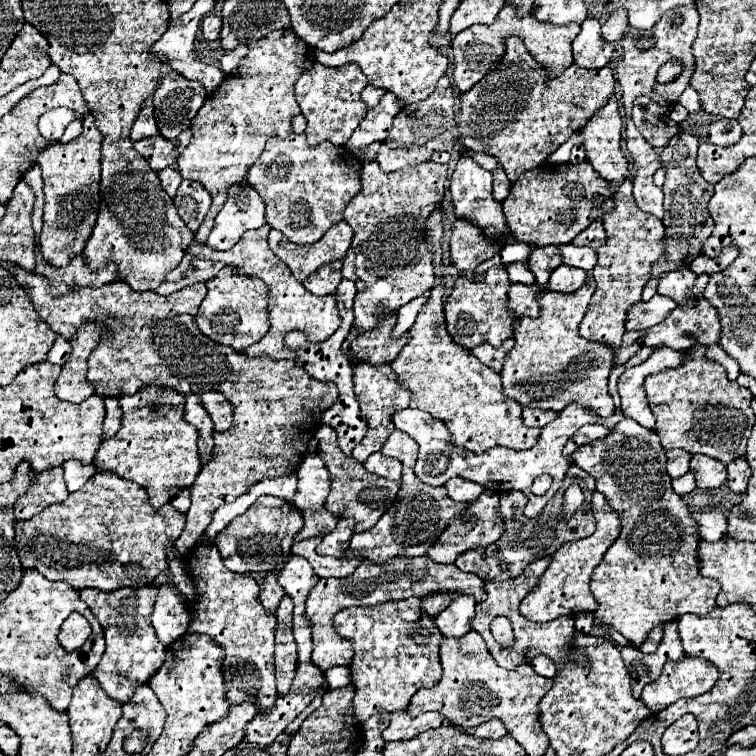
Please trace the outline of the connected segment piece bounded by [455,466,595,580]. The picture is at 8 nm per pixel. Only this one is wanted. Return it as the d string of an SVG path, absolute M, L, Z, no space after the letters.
M571 466L564 478L563 487L565 490L572 484L578 484L581 490L585 492L585 502L583 506L575 512L575 516L569 522L561 520L561 502L563 502L563 488L559 488L559 492L553 496L553 500L543 508L543 512L535 518L527 518L523 514L523 508L527 504L527 496L519 490L509 490L505 492L505 532L501 534L501 538L497 542L493 542L489 546L489 550L485 548L471 548L467 552L463 552L455 564L463 570L463 572L473 572L483 580L507 580L507 578L515 578L519 576L527 564L531 564L533 560L551 556L561 542L571 542L571 540L579 540L579 538L587 538L593 534L595 530L595 518L591 514L591 494L595 492L595 478L591 478L589 474L585 474L578 466Z

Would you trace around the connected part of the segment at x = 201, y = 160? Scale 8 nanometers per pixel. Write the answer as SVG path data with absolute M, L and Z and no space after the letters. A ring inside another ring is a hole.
M273 30L269 32L265 38L251 42L249 44L249 54L245 56L245 62L241 64L241 70L237 70L237 74L227 76L219 90L215 90L213 94L207 96L205 104L199 108L197 116L191 122L191 130L193 130L193 138L189 142L189 146L183 150L183 154L177 158L177 166L183 178L191 178L201 182L211 198L213 204L209 208L209 214L205 216L201 228L195 234L197 242L205 242L207 236L213 230L213 222L217 212L223 208L225 200L227 200L227 190L229 186L233 186L235 182L243 180L249 166L259 158L261 150L265 148L265 142L269 136L279 136L285 138L287 134L291 134L291 118L295 114L299 114L299 106L293 94L293 86L297 82L297 78L309 70L309 66L313 66L313 50L307 46L307 42L301 42L301 38L297 38L291 30Z

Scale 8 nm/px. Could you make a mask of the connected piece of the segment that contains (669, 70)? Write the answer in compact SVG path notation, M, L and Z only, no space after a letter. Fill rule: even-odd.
M671 60L671 62L667 62L667 64L663 64L663 66L659 68L657 80L659 80L659 82L671 82L671 80L675 80L675 78L679 76L679 72L681 72L681 70L683 70L681 62Z

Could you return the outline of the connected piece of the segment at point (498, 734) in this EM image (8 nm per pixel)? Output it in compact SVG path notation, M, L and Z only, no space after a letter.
M487 720L475 728L477 738L503 738L507 736L505 726L499 720Z

